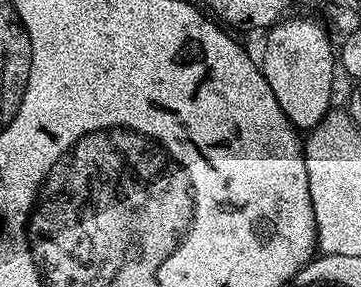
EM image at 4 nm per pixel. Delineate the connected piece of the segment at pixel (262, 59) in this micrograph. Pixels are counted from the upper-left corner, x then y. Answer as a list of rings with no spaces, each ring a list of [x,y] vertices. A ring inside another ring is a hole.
[[[286,17],[268,28],[265,52],[259,55],[259,66],[271,85],[279,109],[298,129],[311,129],[331,110],[335,43],[329,40],[325,27],[313,19]]]

